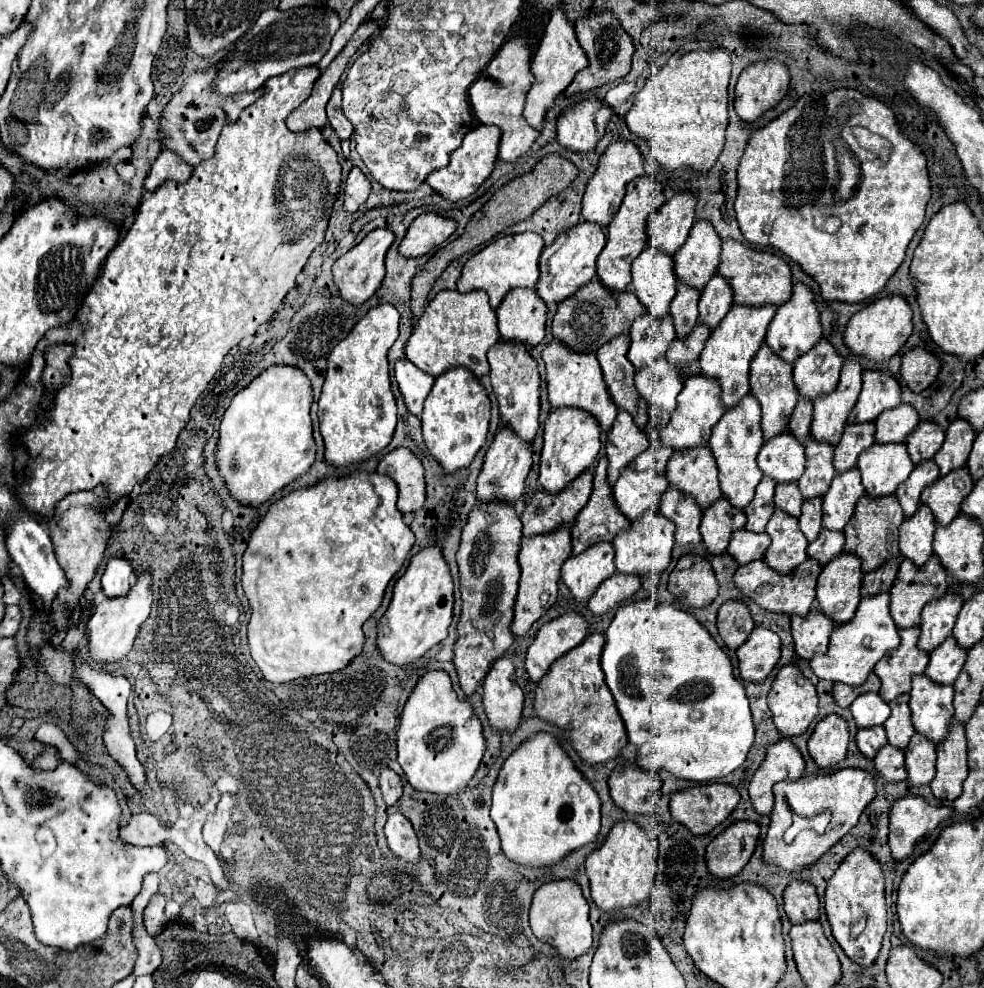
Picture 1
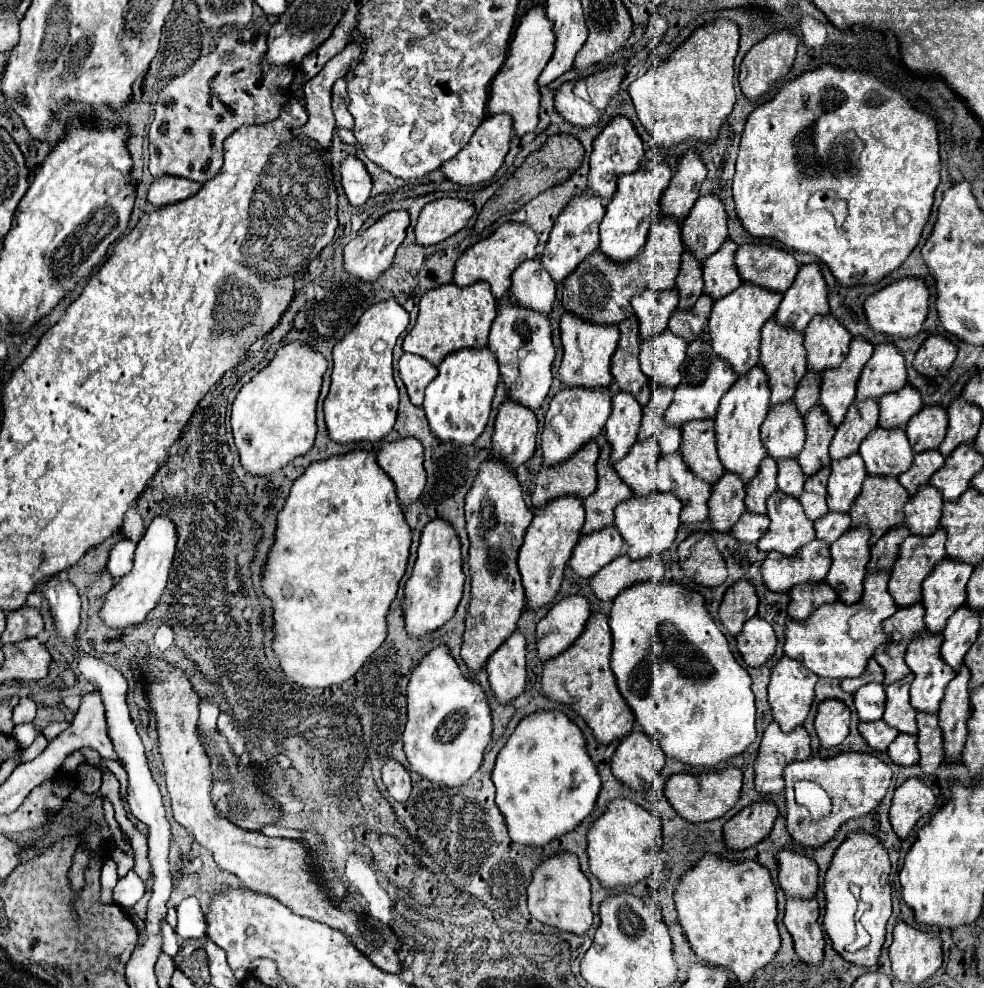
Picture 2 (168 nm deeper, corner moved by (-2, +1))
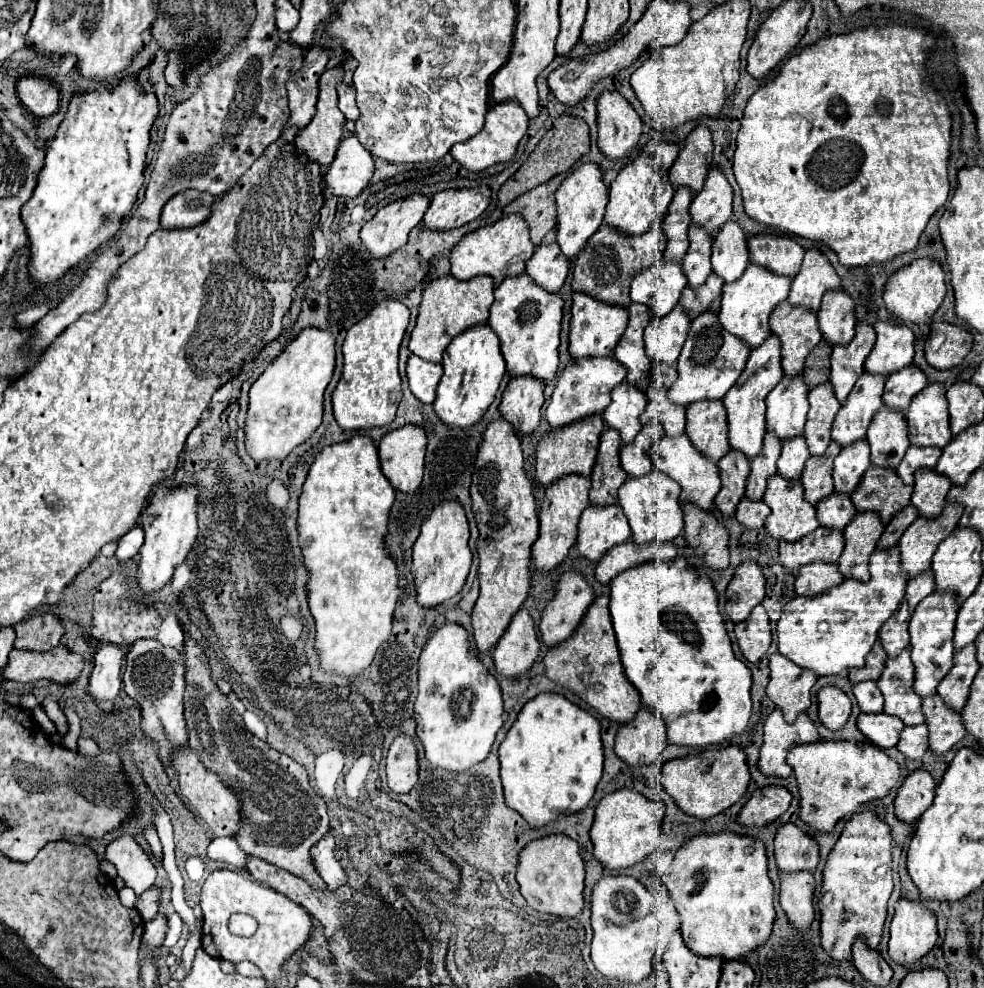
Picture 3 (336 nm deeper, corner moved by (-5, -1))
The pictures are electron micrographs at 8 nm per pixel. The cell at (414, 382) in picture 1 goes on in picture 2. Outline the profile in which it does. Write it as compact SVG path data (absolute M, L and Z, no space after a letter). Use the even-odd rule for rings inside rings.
M403 354L399 358L399 376L407 386L407 394L415 406L423 404L425 388L435 380L437 368L417 354Z

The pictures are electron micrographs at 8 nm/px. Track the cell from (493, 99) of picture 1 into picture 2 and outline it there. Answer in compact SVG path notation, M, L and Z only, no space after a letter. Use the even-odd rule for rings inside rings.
M533 6L521 18L521 22L515 30L515 36L513 36L511 46L509 46L507 60L503 62L501 70L497 72L497 76L491 82L491 94L489 94L489 102L487 102L489 114L501 114L501 112L511 114L513 128L519 136L533 132L537 122L539 122L541 94L539 94L537 78L543 72L545 64L551 60L553 52L555 52L553 22L547 18L543 6Z

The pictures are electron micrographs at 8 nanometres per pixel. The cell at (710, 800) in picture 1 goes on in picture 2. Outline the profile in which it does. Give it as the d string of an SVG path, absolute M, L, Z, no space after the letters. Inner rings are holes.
M729 766L725 770L711 770L701 774L671 774L665 784L665 796L669 804L675 808L675 812L685 818L687 822L701 824L715 818L721 818L727 810L735 806L741 792L741 770L735 766Z

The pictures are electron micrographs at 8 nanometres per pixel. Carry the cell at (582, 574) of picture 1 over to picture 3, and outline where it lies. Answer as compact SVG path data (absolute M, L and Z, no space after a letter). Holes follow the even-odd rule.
M588 506L580 518L576 548L586 560L600 562L612 546L628 542L630 536L630 526L620 506Z

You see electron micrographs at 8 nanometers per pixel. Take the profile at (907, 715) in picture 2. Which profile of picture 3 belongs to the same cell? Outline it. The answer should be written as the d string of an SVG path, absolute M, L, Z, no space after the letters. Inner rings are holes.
M910 648L898 658L886 660L886 670L878 680L878 688L884 694L884 712L900 718L906 726L918 726L924 722L920 710L922 698L912 688L914 666L910 662Z

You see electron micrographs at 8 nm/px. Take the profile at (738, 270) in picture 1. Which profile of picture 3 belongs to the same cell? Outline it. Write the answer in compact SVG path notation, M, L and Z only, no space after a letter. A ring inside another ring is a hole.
M758 234L748 240L750 264L768 268L774 274L794 278L802 266L804 248L788 236Z

